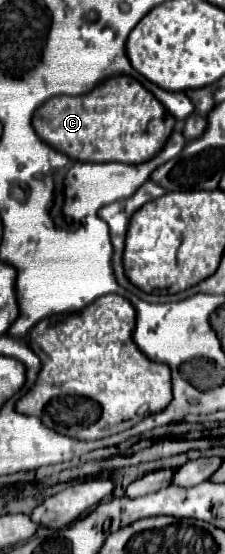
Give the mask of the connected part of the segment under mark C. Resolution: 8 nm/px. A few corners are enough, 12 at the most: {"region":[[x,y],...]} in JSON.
{"region":[[138,80],[48,100],[32,126],[78,162],[142,164],[176,118]]}

